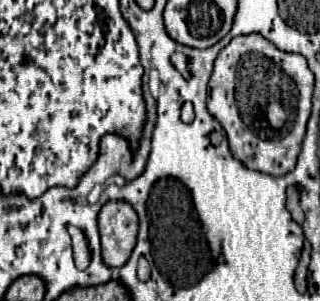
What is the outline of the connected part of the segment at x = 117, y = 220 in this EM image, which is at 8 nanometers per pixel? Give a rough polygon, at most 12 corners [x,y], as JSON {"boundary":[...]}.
{"boundary":[[108,201],[100,215],[102,261],[122,267],[138,235],[130,203]]}

